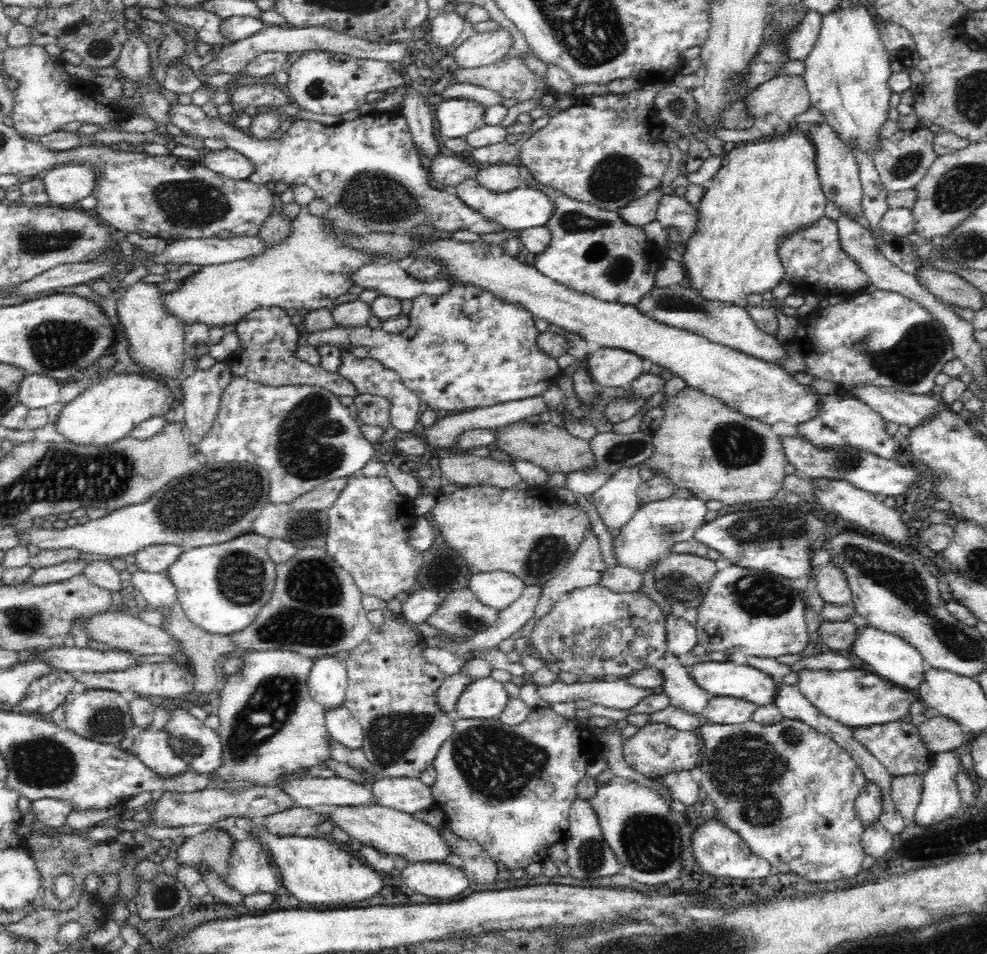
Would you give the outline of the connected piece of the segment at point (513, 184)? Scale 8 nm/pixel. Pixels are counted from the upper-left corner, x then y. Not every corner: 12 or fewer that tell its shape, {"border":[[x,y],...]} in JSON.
{"border":[[518,163],[490,165],[475,177],[492,194],[526,184]]}

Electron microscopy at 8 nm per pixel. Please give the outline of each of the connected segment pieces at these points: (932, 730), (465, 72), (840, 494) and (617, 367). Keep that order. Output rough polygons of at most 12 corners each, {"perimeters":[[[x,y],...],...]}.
{"perimeters":[[[940,714],[917,726],[934,753],[969,744],[956,719]],[[512,55],[496,65],[456,70],[458,82],[525,101],[552,92]],[[845,481],[814,483],[817,502],[894,544],[912,546],[900,512]],[[602,345],[588,354],[600,385],[630,386],[644,359],[630,349]]]}

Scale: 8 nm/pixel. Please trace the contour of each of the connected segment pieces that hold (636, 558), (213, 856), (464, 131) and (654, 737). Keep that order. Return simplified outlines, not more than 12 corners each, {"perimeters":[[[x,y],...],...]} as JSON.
{"perimeters":[[[706,501],[641,505],[614,540],[617,564],[657,561],[707,524]],[[213,828],[178,846],[180,864],[224,864],[230,834]],[[443,98],[433,107],[441,136],[487,125],[486,104]],[[650,721],[626,764],[660,782],[699,766],[698,732]]]}

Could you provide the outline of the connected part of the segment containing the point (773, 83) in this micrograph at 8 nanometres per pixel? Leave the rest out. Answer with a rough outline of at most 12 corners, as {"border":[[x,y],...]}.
{"border":[[803,74],[768,80],[748,107],[785,131],[811,106]]}

